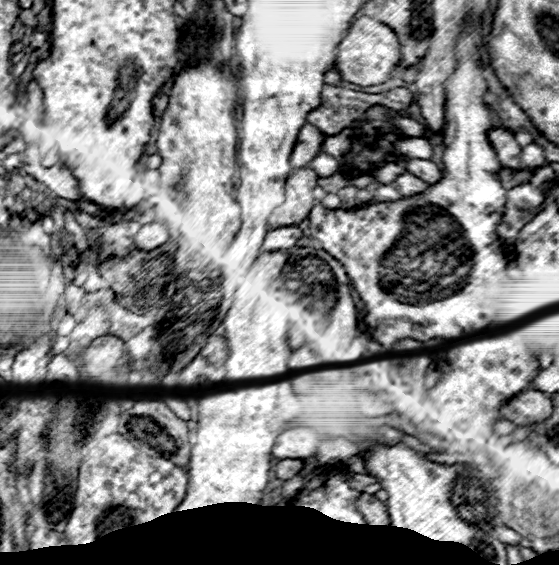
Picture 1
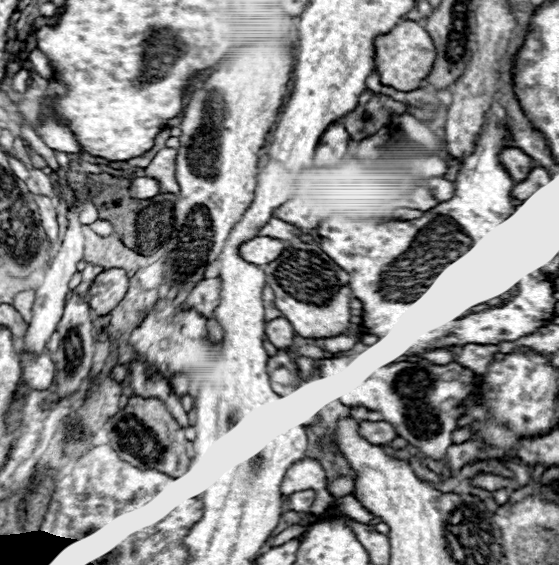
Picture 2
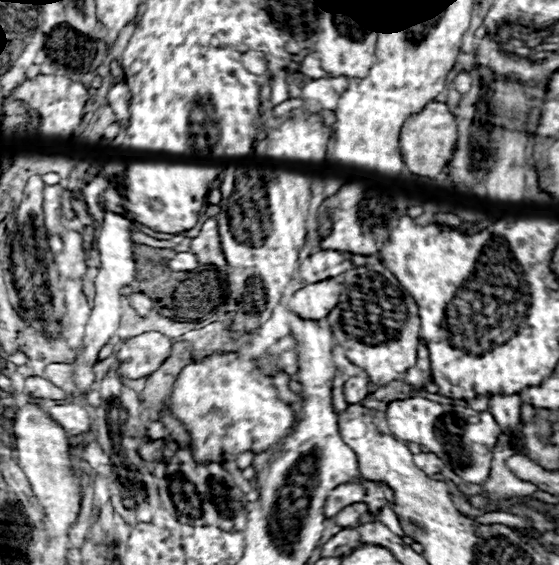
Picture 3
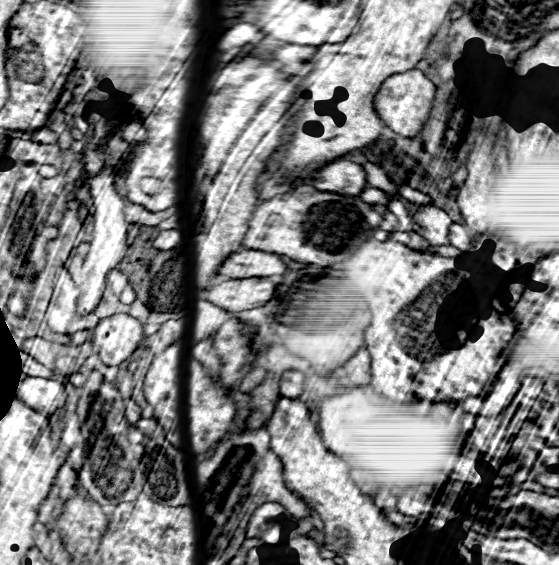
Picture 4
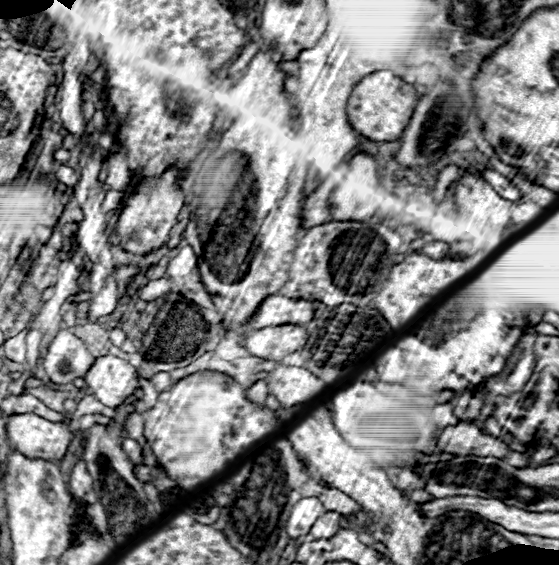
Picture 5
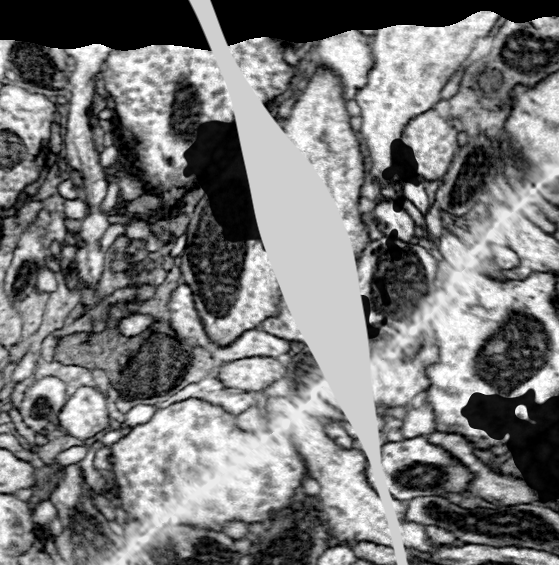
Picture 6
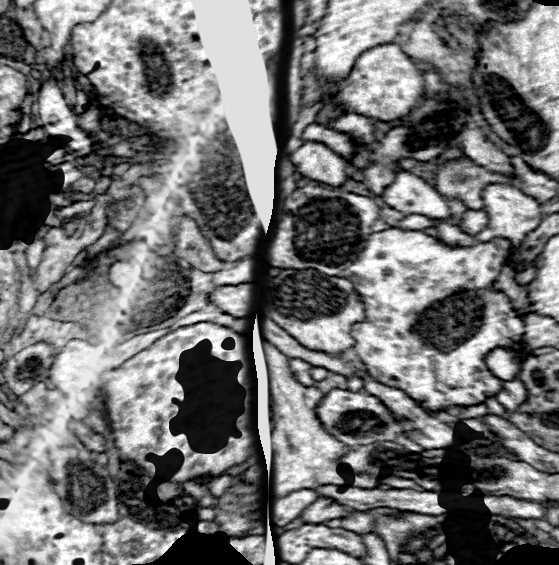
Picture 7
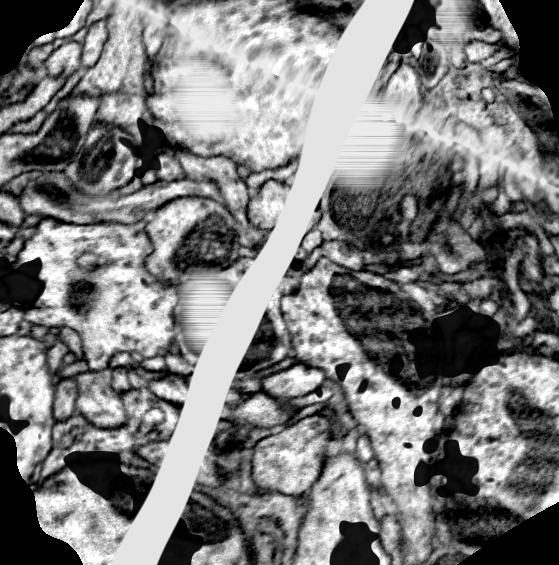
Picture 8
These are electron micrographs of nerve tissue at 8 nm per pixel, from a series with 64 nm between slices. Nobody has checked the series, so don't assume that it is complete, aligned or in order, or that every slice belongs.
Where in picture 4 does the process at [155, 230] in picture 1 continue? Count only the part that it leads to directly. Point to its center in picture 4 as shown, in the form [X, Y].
[169, 240]

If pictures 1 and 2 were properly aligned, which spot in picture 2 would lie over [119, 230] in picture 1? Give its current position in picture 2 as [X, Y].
[119, 178]

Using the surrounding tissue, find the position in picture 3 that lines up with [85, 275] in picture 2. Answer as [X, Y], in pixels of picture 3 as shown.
[120, 342]

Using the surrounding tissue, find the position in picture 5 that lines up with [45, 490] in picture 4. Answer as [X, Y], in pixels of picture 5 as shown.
[64, 544]

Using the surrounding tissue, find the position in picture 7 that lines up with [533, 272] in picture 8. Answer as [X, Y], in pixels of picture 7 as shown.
[75, 156]

